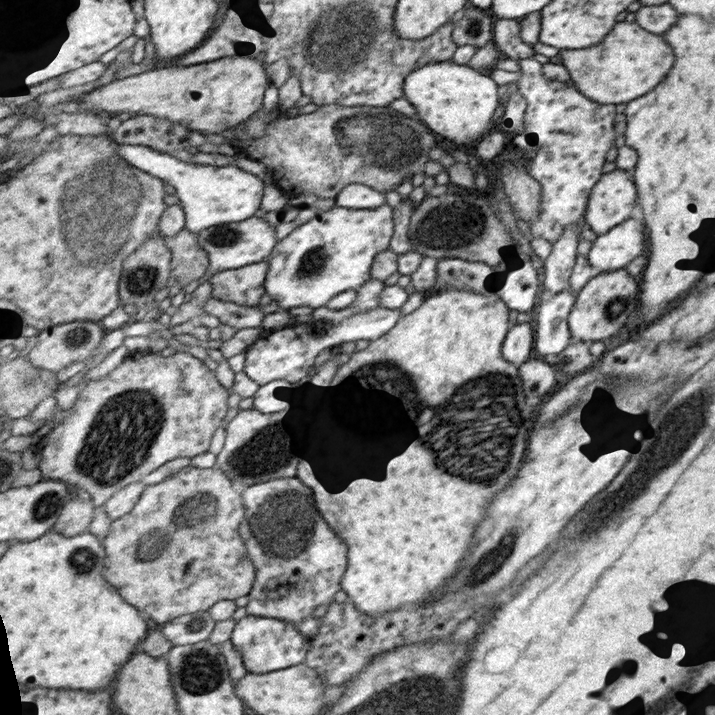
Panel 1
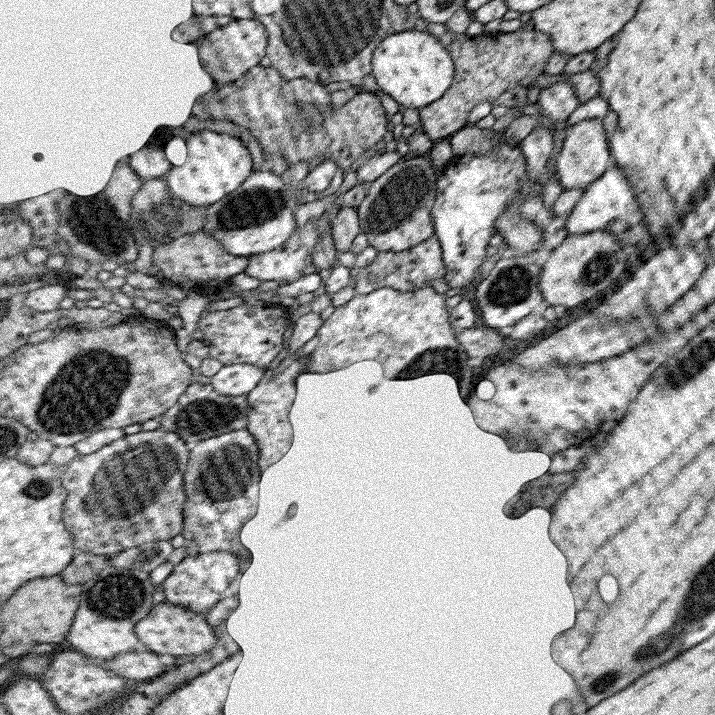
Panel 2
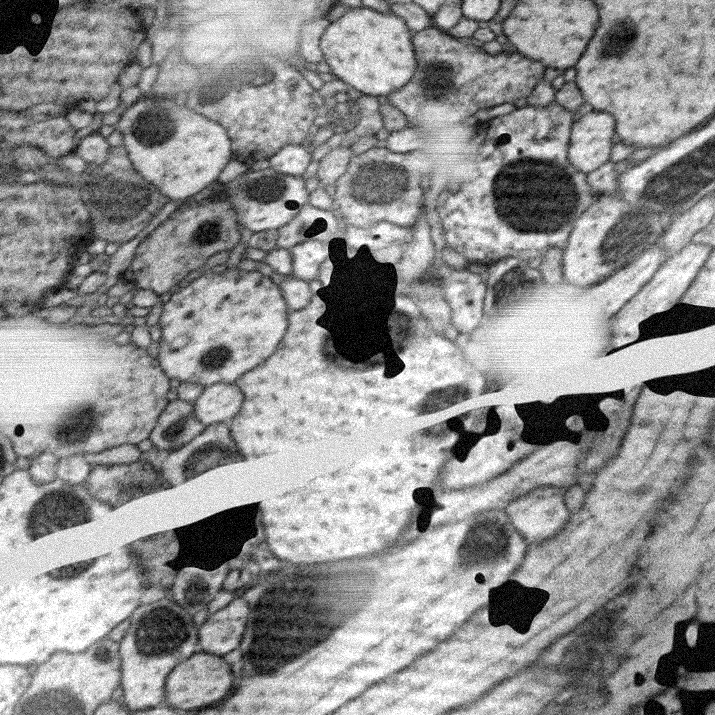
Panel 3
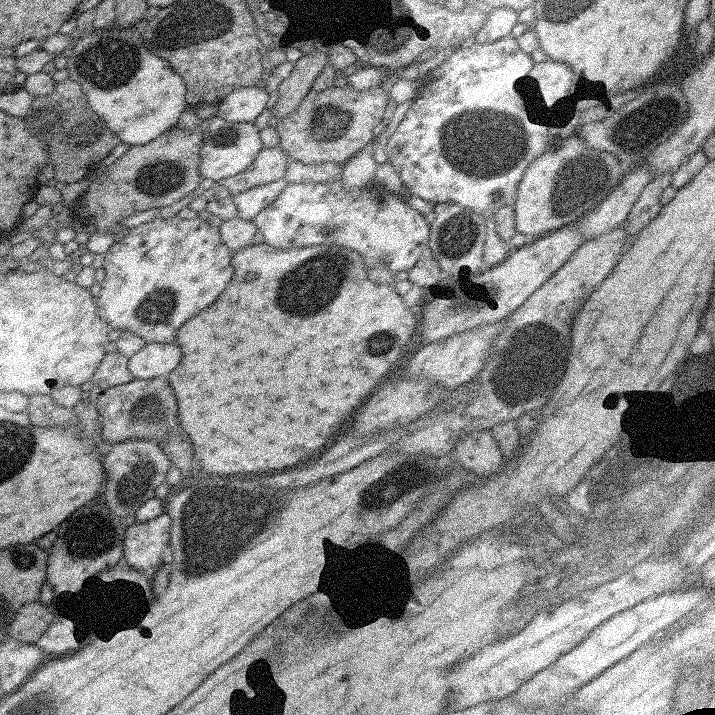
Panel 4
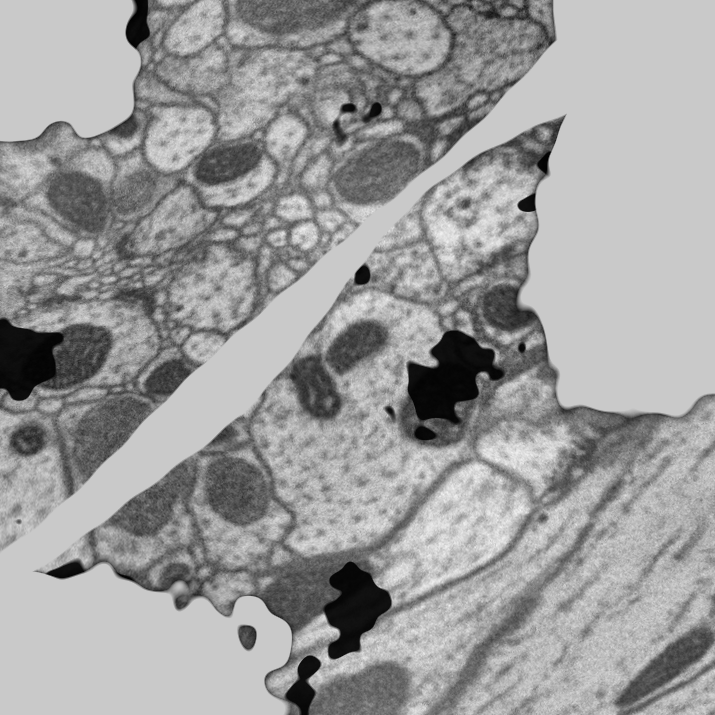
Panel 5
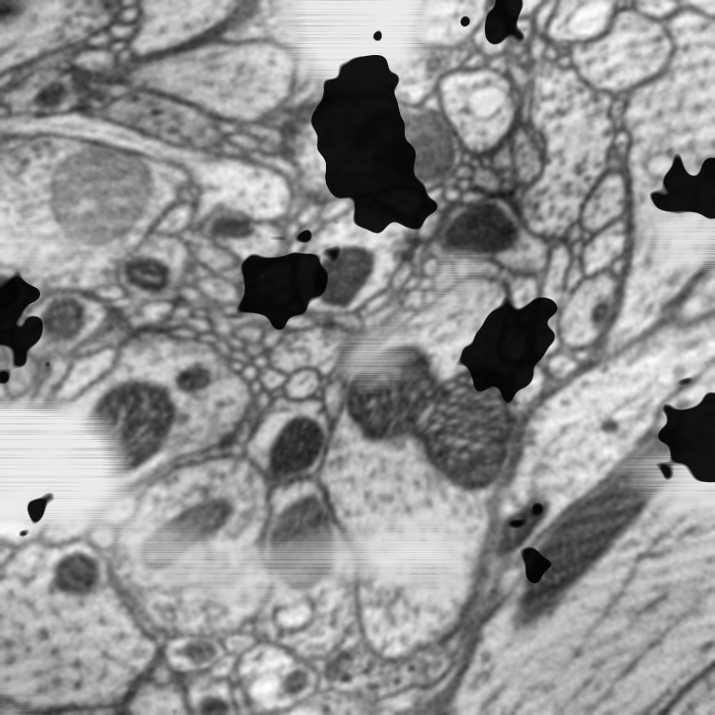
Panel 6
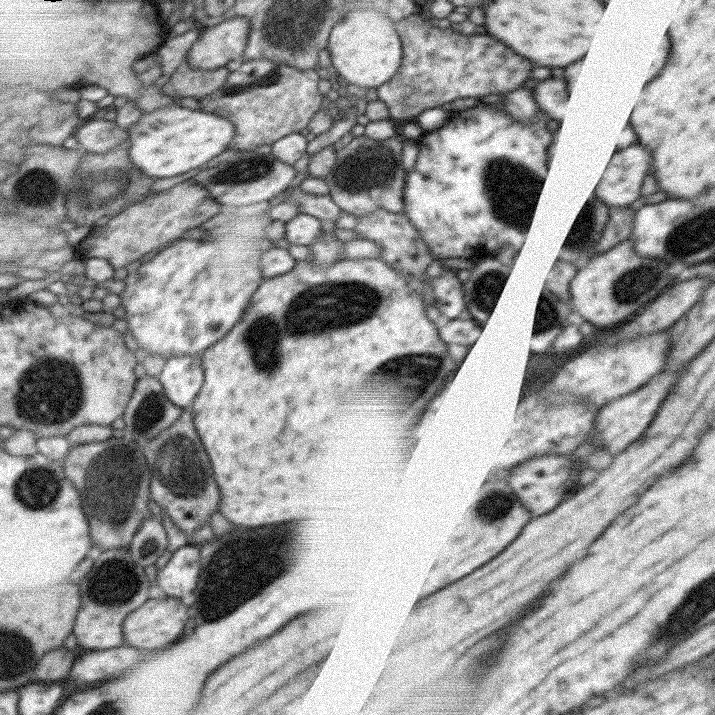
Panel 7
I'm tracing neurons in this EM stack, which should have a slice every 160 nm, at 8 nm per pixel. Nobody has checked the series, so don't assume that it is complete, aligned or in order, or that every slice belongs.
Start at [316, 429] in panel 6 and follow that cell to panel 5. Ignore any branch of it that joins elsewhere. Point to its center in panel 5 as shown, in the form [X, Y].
[171, 376]

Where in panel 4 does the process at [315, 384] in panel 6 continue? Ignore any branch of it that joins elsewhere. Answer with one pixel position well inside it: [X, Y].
[157, 360]

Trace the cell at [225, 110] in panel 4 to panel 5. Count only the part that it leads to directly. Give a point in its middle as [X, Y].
[283, 138]

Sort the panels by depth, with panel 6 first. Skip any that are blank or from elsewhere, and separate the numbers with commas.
6, 1, 2, 5, 7, 3, 4

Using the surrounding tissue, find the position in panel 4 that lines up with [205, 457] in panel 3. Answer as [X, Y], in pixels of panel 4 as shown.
[148, 401]

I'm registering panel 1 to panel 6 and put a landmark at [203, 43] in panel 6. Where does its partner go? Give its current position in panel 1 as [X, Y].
[196, 60]

